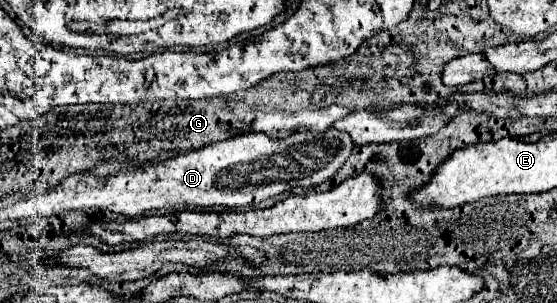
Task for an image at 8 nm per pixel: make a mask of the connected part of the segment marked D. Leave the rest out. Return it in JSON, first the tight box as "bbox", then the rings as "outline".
{"bbox":[56,128,354,218],"outline":[[[336,128],[326,130],[324,134],[314,134],[310,130],[296,132],[290,138],[284,140],[270,140],[266,134],[244,134],[234,136],[224,142],[216,142],[210,146],[204,146],[194,152],[180,154],[178,158],[164,162],[160,166],[146,166],[142,170],[122,170],[116,176],[92,176],[92,174],[72,174],[64,178],[56,186],[68,186],[68,210],[84,210],[84,208],[98,208],[98,210],[112,210],[114,214],[122,214],[128,218],[142,216],[146,210],[162,210],[172,208],[178,204],[192,204],[192,206],[248,206],[258,204],[270,196],[276,196],[284,190],[290,190],[294,186],[316,186],[324,180],[330,180],[336,170],[344,164],[344,160],[350,156],[350,150],[354,148],[352,138],[346,132],[340,132]]]}

